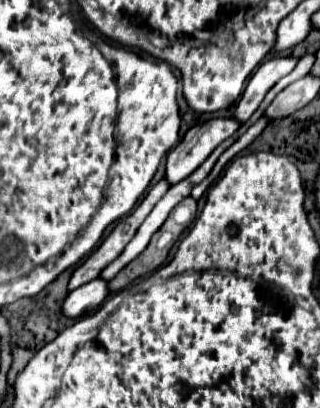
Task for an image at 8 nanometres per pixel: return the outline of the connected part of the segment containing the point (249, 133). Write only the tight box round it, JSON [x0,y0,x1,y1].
[210,118,268,184]

